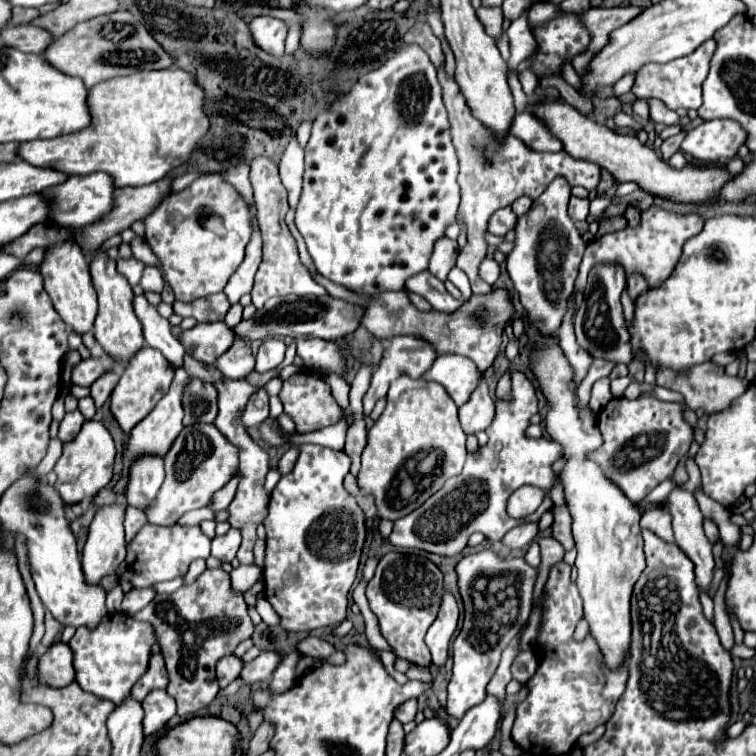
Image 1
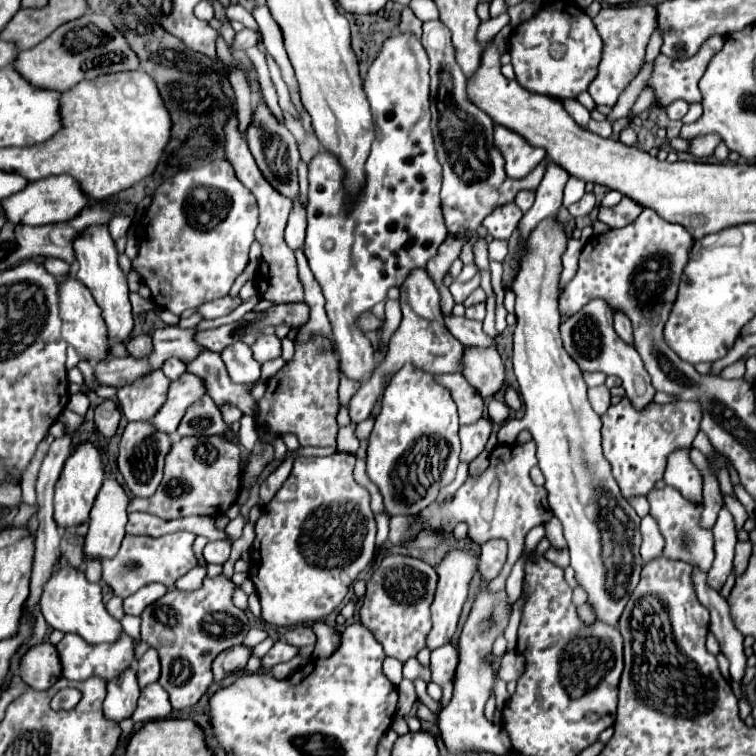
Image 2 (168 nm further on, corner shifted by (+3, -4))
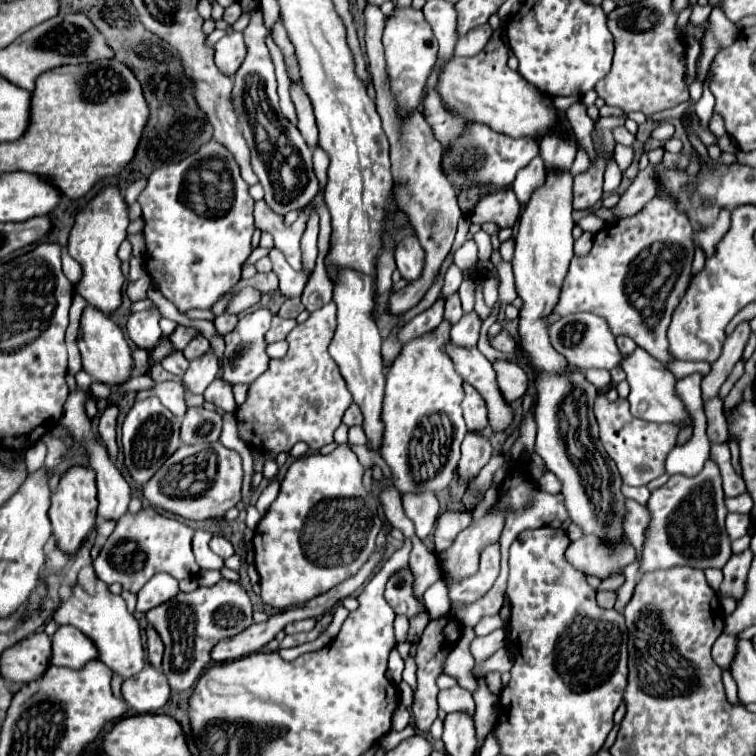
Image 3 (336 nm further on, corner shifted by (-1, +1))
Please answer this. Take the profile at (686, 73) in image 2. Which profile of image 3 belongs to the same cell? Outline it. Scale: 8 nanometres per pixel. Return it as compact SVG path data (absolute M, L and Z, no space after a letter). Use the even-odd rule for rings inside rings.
M715 8L715 10L711 12L711 16L709 16L709 26L707 26L707 30L705 30L703 38L701 38L701 48L703 48L703 52L701 52L701 58L699 58L699 64L697 64L697 70L699 70L697 80L699 80L699 82L705 80L707 70L709 70L709 64L711 64L711 60L715 58L715 54L717 54L719 50L731 46L731 44L735 42L737 34L739 34L737 26L731 24L731 22L723 16L723 12L719 12L719 8Z

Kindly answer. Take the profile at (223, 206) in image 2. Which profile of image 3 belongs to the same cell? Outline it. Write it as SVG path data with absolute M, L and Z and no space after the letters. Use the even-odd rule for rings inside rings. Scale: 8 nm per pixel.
M211 140L195 156L187 156L179 164L167 164L149 176L145 190L137 200L143 208L143 236L145 236L144 264L147 274L153 278L155 286L163 296L177 306L179 312L189 308L211 308L229 288L233 288L241 278L241 266L249 258L253 246L251 238L253 226L253 204L249 194L249 184L241 178L239 166L235 164L231 152L219 142Z

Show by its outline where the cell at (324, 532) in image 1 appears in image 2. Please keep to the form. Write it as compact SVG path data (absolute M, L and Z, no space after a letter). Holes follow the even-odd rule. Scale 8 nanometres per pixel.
M333 453L329 457L297 457L293 461L293 469L291 475L287 477L287 481L283 483L283 487L277 491L277 495L261 507L261 517L255 523L255 541L249 549L249 575L251 581L255 583L255 591L261 599L261 619L277 625L277 627L295 627L299 623L315 623L319 619L325 619L349 593L349 587L353 585L353 581L357 581L359 573L371 563L373 559L373 551L375 551L375 515L369 507L369 493L365 487L361 487L355 479L353 479L353 467L355 467L355 455L349 453Z

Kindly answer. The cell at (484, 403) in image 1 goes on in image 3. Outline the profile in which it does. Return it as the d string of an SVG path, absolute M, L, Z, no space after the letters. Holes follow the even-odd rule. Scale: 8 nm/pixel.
M467 432L463 444L461 444L461 460L459 460L459 476L463 482L467 482L471 476L477 476L479 470L489 462L491 458L491 444L489 440L479 432Z

